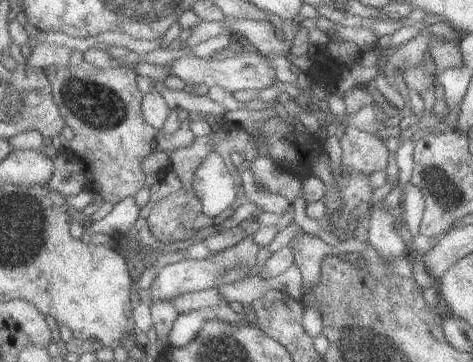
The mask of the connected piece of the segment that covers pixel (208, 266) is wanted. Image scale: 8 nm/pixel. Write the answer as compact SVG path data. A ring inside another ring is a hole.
M251 234L243 238L239 244L229 247L221 247L217 253L211 253L204 260L192 260L186 258L175 264L169 263L164 268L158 271L150 288L147 289L147 294L151 298L151 302L163 301L168 302L171 298L181 296L192 291L218 287L217 280L225 274L229 268L239 266L241 268L253 268L256 264L258 252L262 250L252 238Z

